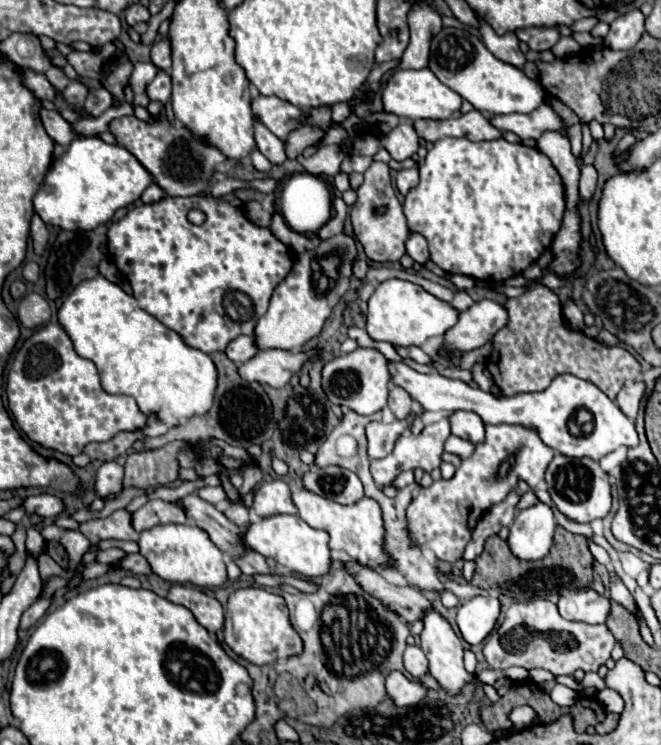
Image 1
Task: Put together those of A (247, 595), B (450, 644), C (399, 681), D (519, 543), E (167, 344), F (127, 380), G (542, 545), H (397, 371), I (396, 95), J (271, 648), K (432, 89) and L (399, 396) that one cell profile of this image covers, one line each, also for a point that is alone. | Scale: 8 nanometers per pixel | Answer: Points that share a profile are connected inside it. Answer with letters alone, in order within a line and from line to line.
A J
B
C
D G
E F
H
I K
L

